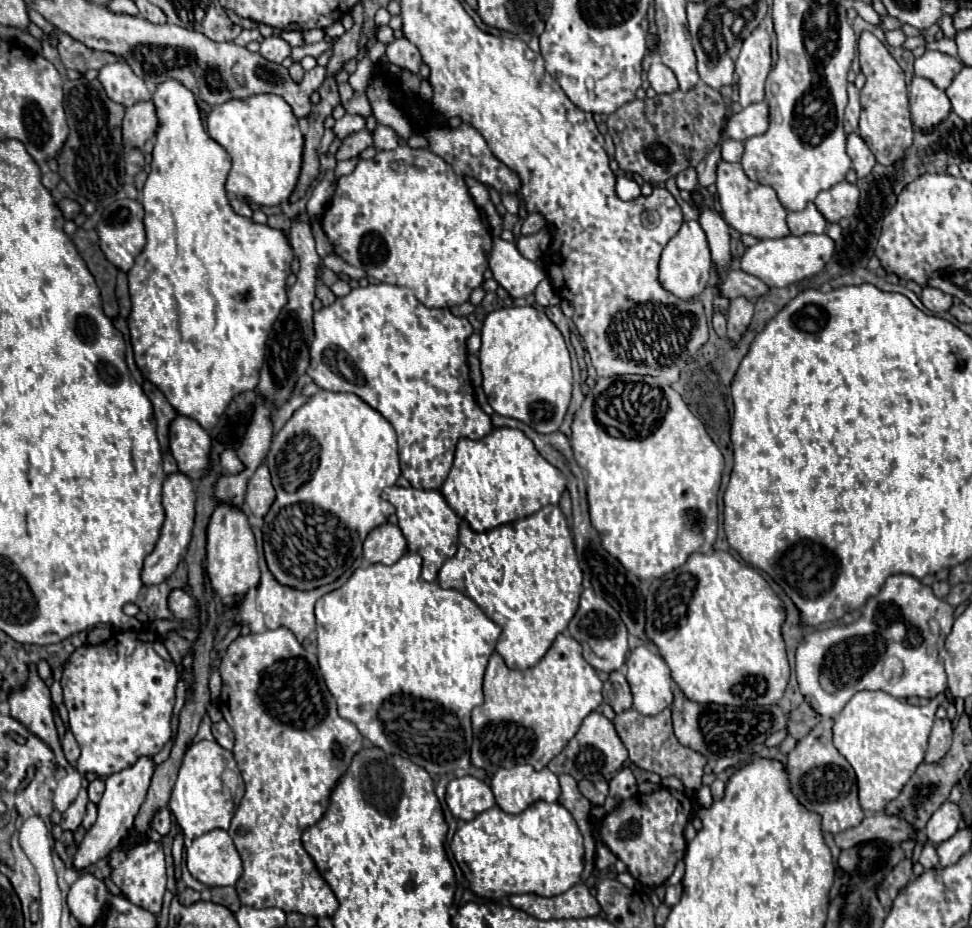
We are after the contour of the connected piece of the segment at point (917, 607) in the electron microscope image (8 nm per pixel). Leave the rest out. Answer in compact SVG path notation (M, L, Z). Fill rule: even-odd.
M893 574L887 578L881 592L863 608L857 622L847 626L833 626L807 634L797 648L797 682L805 696L805 702L823 718L835 718L851 696L859 690L883 690L895 698L935 698L947 690L947 674L937 658L939 646L953 626L955 608L945 600L937 598L929 586L923 586L909 574ZM895 658L901 662L901 670L895 670Z

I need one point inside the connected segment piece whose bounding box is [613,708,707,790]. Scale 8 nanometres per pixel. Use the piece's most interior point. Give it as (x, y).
(652, 745)

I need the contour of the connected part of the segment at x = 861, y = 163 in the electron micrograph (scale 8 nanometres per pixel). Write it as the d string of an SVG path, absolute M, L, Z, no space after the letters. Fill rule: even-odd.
M849 134L847 136L847 154L853 162L853 170L857 172L857 178L865 178L873 166L875 166L875 156L867 148L867 144L861 140L859 134Z

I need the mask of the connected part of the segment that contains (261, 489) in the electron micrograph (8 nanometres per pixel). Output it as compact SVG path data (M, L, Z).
M261 464L249 478L245 492L245 508L255 516L265 516L275 500L275 490L271 486L271 476L265 464Z

